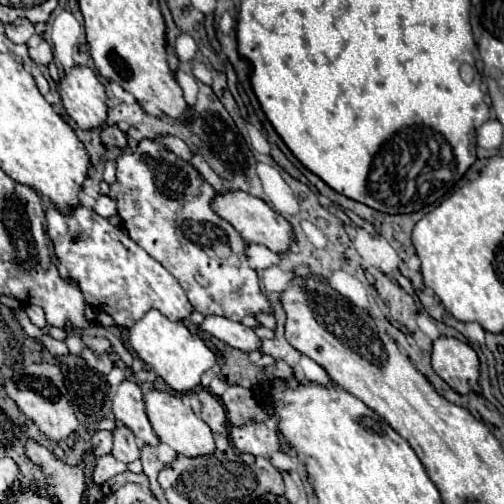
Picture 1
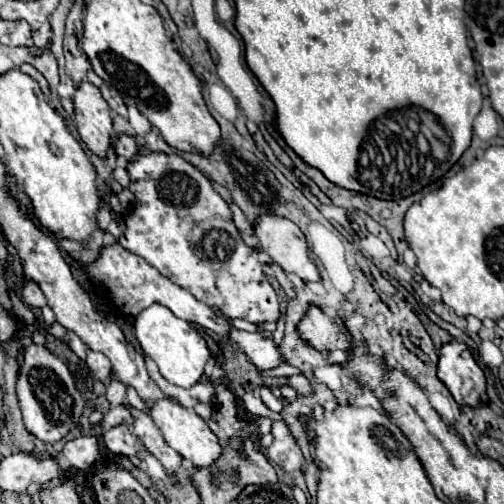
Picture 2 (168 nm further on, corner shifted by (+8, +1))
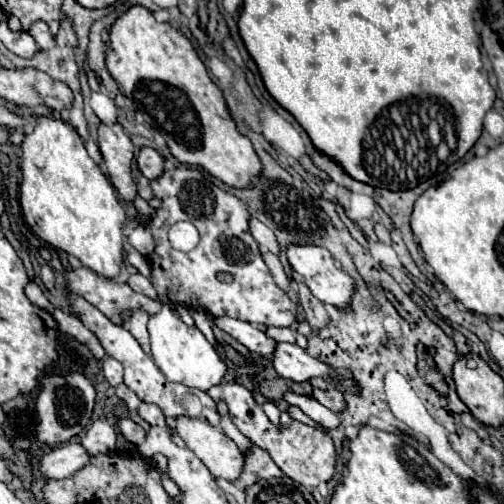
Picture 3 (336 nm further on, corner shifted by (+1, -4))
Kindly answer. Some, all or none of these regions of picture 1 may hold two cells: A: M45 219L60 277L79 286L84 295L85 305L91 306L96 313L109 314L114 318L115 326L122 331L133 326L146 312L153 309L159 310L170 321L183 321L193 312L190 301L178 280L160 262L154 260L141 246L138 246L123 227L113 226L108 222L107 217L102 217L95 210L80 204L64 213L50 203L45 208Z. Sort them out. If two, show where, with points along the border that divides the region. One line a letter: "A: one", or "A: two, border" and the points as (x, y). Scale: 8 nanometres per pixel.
A: one

